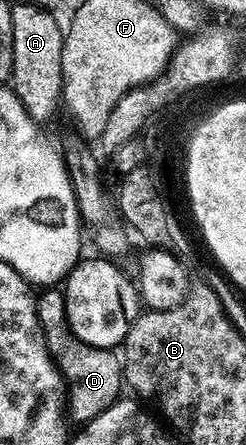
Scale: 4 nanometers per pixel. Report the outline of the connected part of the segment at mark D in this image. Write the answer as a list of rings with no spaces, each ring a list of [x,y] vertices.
[[[51,286],[40,291],[35,309],[39,315],[39,324],[43,327],[43,336],[47,339],[47,348],[50,349],[59,371],[63,373],[70,419],[86,422],[97,418],[97,414],[109,410],[109,406],[120,399],[122,392],[119,391],[124,391],[123,361],[120,353],[110,348],[89,346],[81,338],[77,338],[77,334],[73,334],[73,330],[67,325],[67,306],[63,303],[58,287]]]

